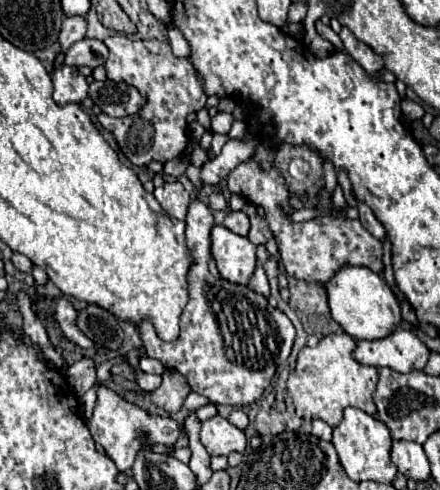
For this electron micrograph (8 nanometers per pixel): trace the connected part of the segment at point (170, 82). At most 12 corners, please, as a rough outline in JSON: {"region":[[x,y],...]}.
{"region":[[104,40],[110,80],[148,104],[98,114],[134,166],[168,162],[204,108],[202,76],[168,42]]}

